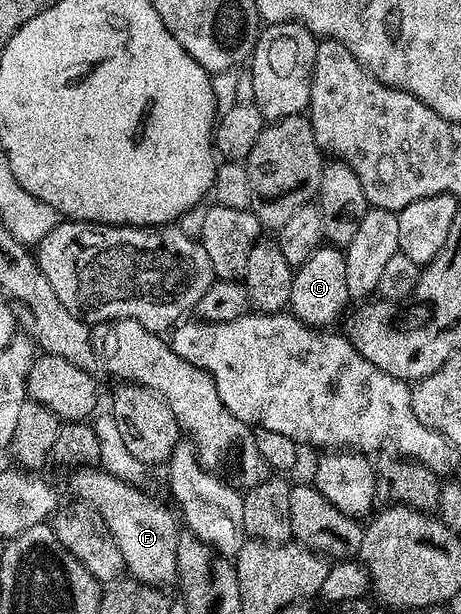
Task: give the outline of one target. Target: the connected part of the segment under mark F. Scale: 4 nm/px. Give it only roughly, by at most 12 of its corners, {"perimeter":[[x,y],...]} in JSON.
{"perimeter":[[98,466],[71,487],[143,585],[177,580],[176,512]]}

